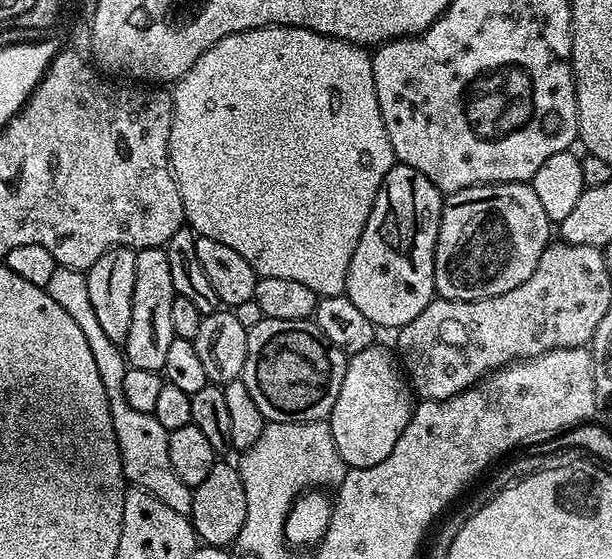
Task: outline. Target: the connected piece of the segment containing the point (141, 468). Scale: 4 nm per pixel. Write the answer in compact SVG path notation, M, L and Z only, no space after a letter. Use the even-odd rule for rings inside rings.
M56 265L46 290L49 297L53 297L53 301L57 301L57 305L61 305L61 309L65 309L65 313L69 313L69 317L73 317L73 321L77 321L81 333L85 333L85 341L89 341L89 349L93 352L93 362L97 364L97 373L101 373L101 385L105 385L105 397L109 401L109 413L113 421L113 433L117 437L124 479L132 487L140 487L153 493L153 497L157 497L157 501L165 501L165 505L169 505L169 509L173 509L176 513L190 516L193 489L189 485L185 485L185 481L181 481L181 477L177 477L177 473L173 473L173 464L169 462L169 432L165 429L165 425L161 425L161 421L157 421L154 413L141 413L140 410L133 409L133 405L129 405L129 401L125 399L125 373L129 366L127 356L124 348L120 344L109 341L108 334L101 329L101 324L97 321L97 313L89 301L86 274L77 269Z

